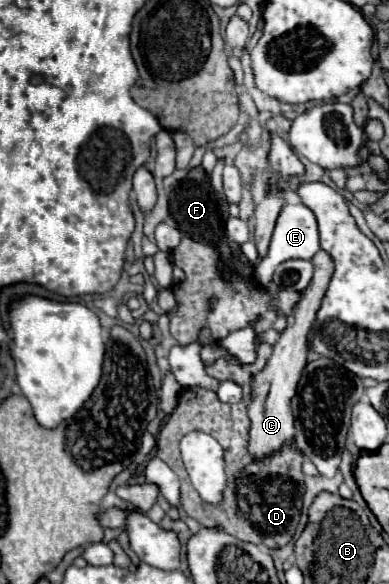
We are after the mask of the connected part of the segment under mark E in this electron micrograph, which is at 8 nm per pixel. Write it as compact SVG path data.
M295 203L295 205L285 205L277 217L277 225L269 243L269 251L267 255L255 265L253 269L253 277L257 279L257 283L261 283L263 287L271 281L273 271L279 263L287 261L287 259L311 259L317 251L319 251L319 231L317 231L317 219L313 215L313 211L309 207L305 207L303 203Z

